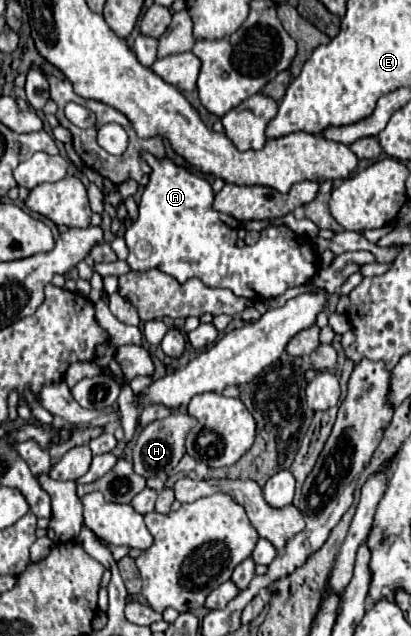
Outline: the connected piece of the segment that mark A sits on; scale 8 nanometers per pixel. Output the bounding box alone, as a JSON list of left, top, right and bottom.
[124,152,320,300]

